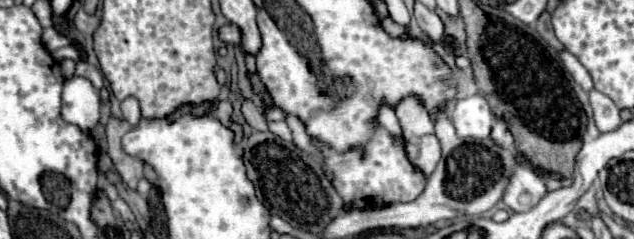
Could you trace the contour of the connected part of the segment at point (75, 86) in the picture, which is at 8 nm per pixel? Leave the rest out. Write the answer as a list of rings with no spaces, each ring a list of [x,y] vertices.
[[[65,79],[61,115],[67,123],[91,131],[99,123],[99,91],[87,79]]]

